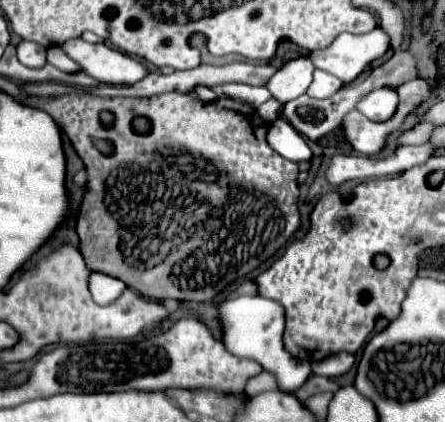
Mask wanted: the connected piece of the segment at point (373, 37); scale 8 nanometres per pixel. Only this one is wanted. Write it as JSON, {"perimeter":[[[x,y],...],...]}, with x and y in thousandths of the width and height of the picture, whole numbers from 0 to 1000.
{"perimeter":[[[856,64],[816,83],[766,78],[744,111],[703,121],[699,145],[708,159],[789,197],[834,145],[852,140],[874,116],[874,88]]]}

